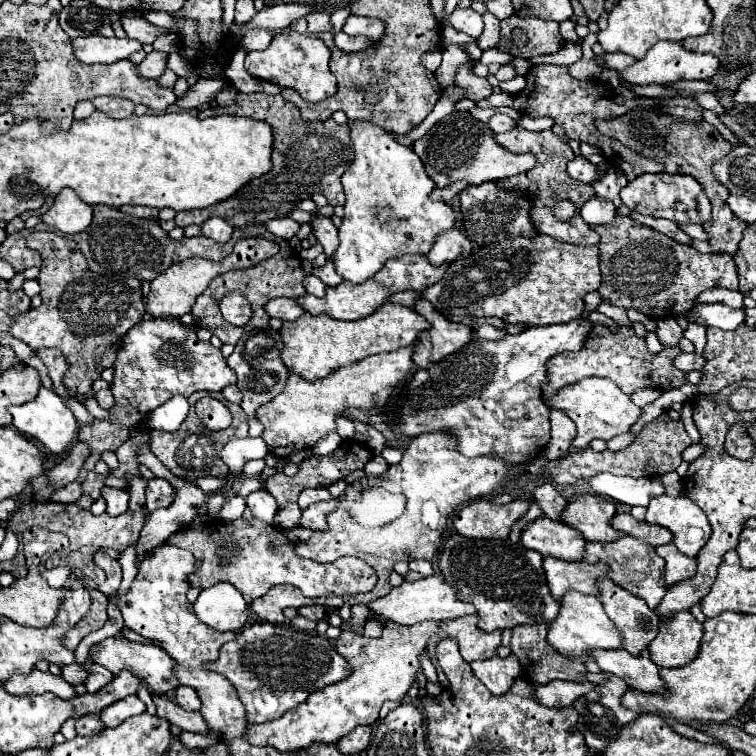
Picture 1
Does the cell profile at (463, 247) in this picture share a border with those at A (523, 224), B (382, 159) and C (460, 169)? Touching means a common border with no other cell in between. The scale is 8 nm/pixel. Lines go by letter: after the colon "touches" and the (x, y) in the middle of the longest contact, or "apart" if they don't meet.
A: touches (467, 237)
B: touches (436, 236)
C: apart

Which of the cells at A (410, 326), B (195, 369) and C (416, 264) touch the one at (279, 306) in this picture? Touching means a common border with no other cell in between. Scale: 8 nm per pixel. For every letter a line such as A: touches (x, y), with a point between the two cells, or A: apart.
A: touches (297, 319)
B: apart
C: touches (301, 305)

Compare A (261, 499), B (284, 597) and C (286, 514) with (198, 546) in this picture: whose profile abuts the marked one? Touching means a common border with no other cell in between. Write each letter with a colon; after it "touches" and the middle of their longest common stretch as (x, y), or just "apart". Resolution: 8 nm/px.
A: touches (263, 521)
B: touches (279, 585)
C: touches (278, 526)

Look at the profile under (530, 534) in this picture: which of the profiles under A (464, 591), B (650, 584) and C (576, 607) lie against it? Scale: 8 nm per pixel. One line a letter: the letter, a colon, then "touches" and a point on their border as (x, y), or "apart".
A: touches (531, 549)
B: touches (585, 551)
C: apart

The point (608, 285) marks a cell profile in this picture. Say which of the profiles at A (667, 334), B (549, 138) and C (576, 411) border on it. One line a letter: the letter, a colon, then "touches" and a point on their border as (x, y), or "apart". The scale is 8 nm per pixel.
A: touches (664, 315)
B: touches (596, 233)
C: apart

